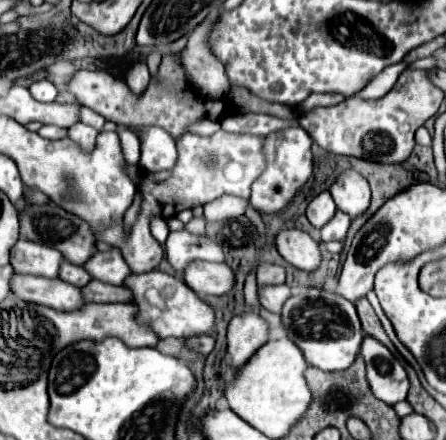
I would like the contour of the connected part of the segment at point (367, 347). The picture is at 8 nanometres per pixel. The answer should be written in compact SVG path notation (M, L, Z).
M365 336L361 344L361 356L367 364L367 380L371 386L371 392L387 402L397 404L407 398L409 392L409 378L401 362L377 340L371 340Z

